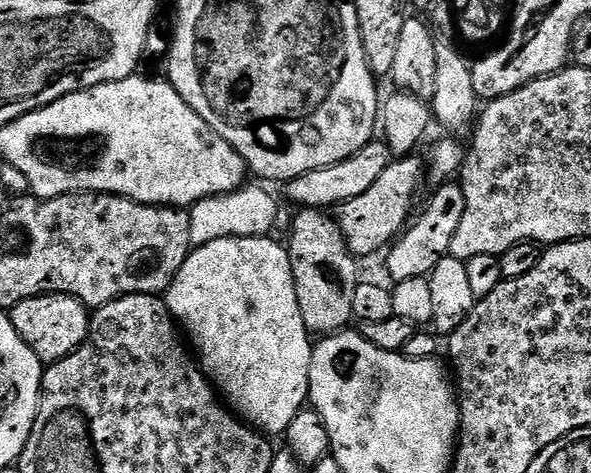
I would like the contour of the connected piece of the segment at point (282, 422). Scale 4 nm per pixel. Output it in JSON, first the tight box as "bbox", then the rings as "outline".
{"bbox":[165,237,313,437],"outline":[[[271,237],[222,239],[221,241],[209,241],[209,245],[196,247],[187,256],[185,265],[181,265],[177,277],[165,292],[165,300],[168,309],[171,311],[171,316],[185,332],[203,374],[211,380],[216,392],[222,396],[226,406],[234,414],[238,415],[248,427],[254,427],[256,431],[268,437],[282,436],[289,429],[293,417],[297,417],[299,412],[308,406],[309,369],[311,368],[311,352],[313,350],[312,332],[307,330],[305,321],[301,321],[301,305],[297,305],[297,289],[293,285],[293,269],[289,265],[286,246],[282,242],[274,243],[273,240],[274,238]]]}

